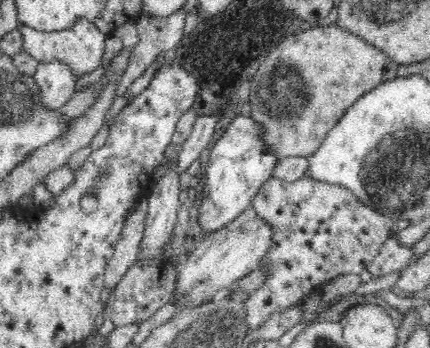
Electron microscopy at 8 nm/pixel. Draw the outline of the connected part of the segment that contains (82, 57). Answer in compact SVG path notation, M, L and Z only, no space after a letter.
M84 17L74 21L74 25L70 29L62 29L62 31L50 31L50 33L36 31L21 22L16 25L16 29L20 30L20 34L22 34L24 51L34 57L34 60L38 60L39 64L58 60L62 64L68 64L68 67L78 78L86 75L86 73L92 73L92 71L97 73L104 66L104 43L108 35L102 33L96 25Z

